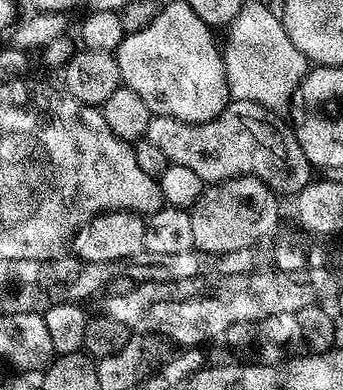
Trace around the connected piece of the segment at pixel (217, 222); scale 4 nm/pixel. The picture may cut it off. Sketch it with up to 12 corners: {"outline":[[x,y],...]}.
{"outline":[[257,178],[206,185],[189,210],[194,250],[276,235],[278,195]]}

